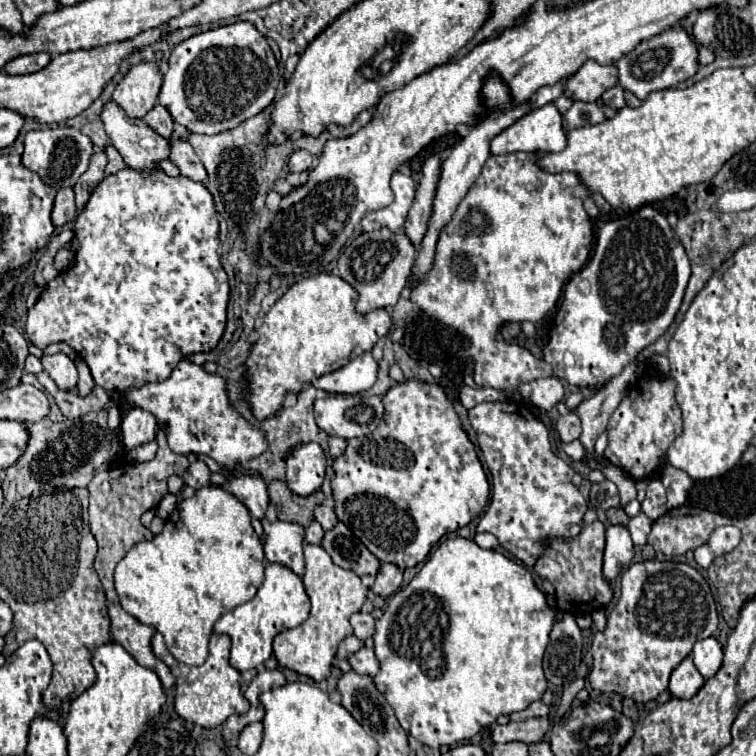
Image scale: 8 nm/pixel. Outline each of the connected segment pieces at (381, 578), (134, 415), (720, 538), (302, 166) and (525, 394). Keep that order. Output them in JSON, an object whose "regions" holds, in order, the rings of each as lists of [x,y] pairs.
{"regions":[[[[382,564],[372,586],[372,592],[382,598],[390,598],[402,584],[402,570],[394,564]]],[[[133,407],[126,413],[120,424],[122,442],[126,448],[136,448],[146,442],[152,442],[156,436],[158,422],[150,412],[144,412],[140,407]]],[[[718,526],[710,534],[708,542],[702,544],[700,548],[736,548],[738,536],[742,536],[742,534],[740,534],[740,530],[736,526]]],[[[296,150],[288,160],[288,168],[290,172],[306,172],[312,166],[312,160],[314,156],[308,150]]],[[[556,376],[524,382],[524,384],[520,384],[518,392],[524,398],[524,402],[528,402],[536,408],[542,408],[542,410],[554,408],[564,398],[564,386]]]]}

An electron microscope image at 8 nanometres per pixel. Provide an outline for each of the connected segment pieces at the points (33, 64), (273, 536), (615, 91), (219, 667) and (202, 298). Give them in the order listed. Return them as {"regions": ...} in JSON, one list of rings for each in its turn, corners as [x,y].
{"regions":[[[[46,52],[22,54],[22,56],[16,56],[16,58],[8,60],[4,64],[2,72],[6,72],[6,74],[32,74],[32,72],[42,70],[48,62],[50,62],[50,54],[46,54]]],[[[262,520],[264,528],[264,554],[270,562],[288,566],[294,574],[304,574],[304,528],[292,522],[268,522]]],[[[614,86],[614,88],[608,88],[604,94],[602,94],[602,102],[614,110],[620,110],[626,106],[624,102],[624,90],[620,86]]],[[[156,632],[152,638],[152,650],[154,654],[164,660],[164,664],[172,670],[174,678],[176,678],[176,712],[188,720],[194,722],[202,728],[216,728],[220,726],[228,716],[232,714],[244,714],[250,708],[250,702],[244,698],[242,692],[242,676],[240,672],[230,666],[228,658],[230,658],[230,646],[232,640],[226,634],[212,634],[212,644],[210,644],[210,656],[202,666],[186,666],[180,664],[166,648],[166,644],[162,642],[162,634]]],[[[124,168],[118,170],[116,174],[106,176],[96,190],[92,192],[86,208],[78,214],[76,218],[76,238],[80,242],[80,248],[76,252],[74,258],[74,266],[68,268],[66,272],[58,274],[58,278],[54,278],[44,292],[40,294],[40,300],[34,304],[34,308],[28,310],[28,320],[26,320],[26,334],[30,338],[30,342],[34,342],[40,348],[46,348],[52,342],[60,342],[64,340],[70,348],[74,348],[78,354],[82,354],[80,358],[88,364],[92,378],[96,382],[96,386],[102,386],[104,390],[128,390],[128,388],[140,388],[146,382],[160,382],[166,380],[172,372],[172,368],[176,368],[176,364],[196,352],[210,352],[212,348],[216,348],[218,340],[224,334],[224,326],[226,326],[226,304],[228,304],[228,276],[220,264],[220,256],[218,256],[218,212],[214,208],[214,198],[210,194],[210,190],[196,180],[190,180],[186,176],[168,176],[162,170],[134,170],[134,168]]]]}

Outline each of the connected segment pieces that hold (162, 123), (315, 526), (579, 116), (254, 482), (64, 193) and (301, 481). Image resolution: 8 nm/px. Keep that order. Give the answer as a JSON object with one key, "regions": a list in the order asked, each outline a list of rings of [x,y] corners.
{"regions":[[[[156,104],[156,106],[144,116],[144,122],[146,122],[152,130],[156,130],[160,136],[164,136],[164,138],[170,138],[170,136],[172,136],[172,126],[174,126],[174,122],[172,122],[170,112],[168,112],[164,106]]],[[[314,520],[314,522],[306,528],[306,542],[308,542],[308,544],[320,544],[322,538],[324,538],[324,530],[322,530],[322,526]]],[[[574,102],[572,108],[564,114],[562,126],[566,130],[574,130],[574,128],[590,126],[590,124],[600,124],[604,120],[606,120],[606,116],[604,116],[604,112],[600,110],[598,104],[594,104],[594,102]]],[[[236,476],[230,478],[228,484],[222,486],[224,490],[236,494],[244,506],[248,506],[252,518],[262,520],[266,516],[268,508],[268,494],[266,494],[266,482],[258,476]]],[[[60,188],[54,200],[52,208],[52,224],[56,228],[62,228],[64,224],[74,222],[76,218],[76,204],[74,204],[74,190],[72,188]]],[[[316,442],[294,448],[286,458],[286,484],[298,496],[310,496],[320,490],[326,472],[326,456]]]]}

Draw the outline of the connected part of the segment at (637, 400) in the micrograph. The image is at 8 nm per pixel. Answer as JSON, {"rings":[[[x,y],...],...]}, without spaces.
{"rings":[[[642,378],[620,402],[608,422],[608,446],[604,456],[610,464],[628,472],[634,480],[646,480],[664,460],[668,446],[682,432],[682,414],[674,398],[672,378]]]}

